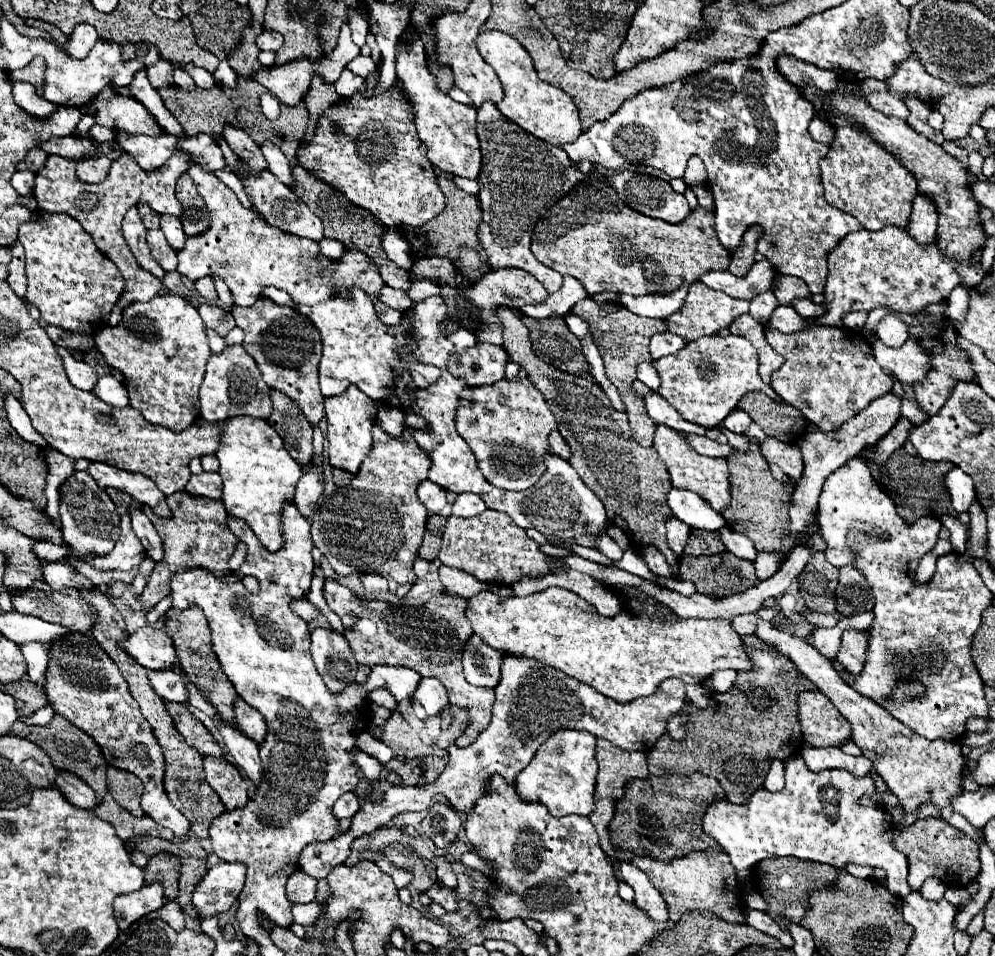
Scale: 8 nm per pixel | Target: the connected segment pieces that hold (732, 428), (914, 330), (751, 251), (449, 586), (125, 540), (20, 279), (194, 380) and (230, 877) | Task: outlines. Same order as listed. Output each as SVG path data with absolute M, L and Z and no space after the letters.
M733 410L733 414L729 414L729 418L725 418L725 422L721 426L733 434L745 434L749 424L751 424L749 414L745 414L743 410Z
M937 302L929 308L923 308L923 312L927 314L927 318L923 318L923 322L911 326L909 330L911 330L911 336L921 344L921 348L933 358L931 358L931 368L929 368L927 378L923 382L913 384L913 396L915 396L915 402L921 404L921 410L927 410L927 414L933 416L947 402L947 398L953 392L953 388L957 386L957 382L973 382L975 372L971 368L969 354L965 354L965 350L961 350L957 346L959 334L957 334L957 328L953 326L953 322L949 322L949 318L945 318L945 302Z
M751 226L747 232L745 232L745 236L743 236L743 240L741 240L741 244L739 244L739 248L735 250L735 254L731 256L731 264L729 264L729 272L731 274L735 274L735 276L745 276L747 272L749 272L749 268L753 266L753 256L755 256L755 250L757 250L757 240L761 238L761 226Z
M449 566L439 568L439 578L441 578L441 582L443 582L443 586L449 594L459 594L463 598L471 598L477 592L489 588L489 584L479 582L471 574L463 572L463 570L457 570L457 568L449 568Z
M127 514L121 516L121 538L115 548L107 556L89 558L87 562L97 570L131 570L139 566L143 560L143 546L131 528L131 520Z
M14 258L8 264L9 276L7 282L12 290L21 298L25 297L27 291L27 278L25 276L25 262Z
M159 294L149 302L129 304L123 310L119 326L99 330L95 344L105 362L123 372L129 404L139 410L147 422L169 430L185 430L199 418L199 386L211 350L201 316L185 298Z
M241 862L215 864L193 892L193 904L199 910L199 916L215 916L227 912L235 904L243 884L245 864Z

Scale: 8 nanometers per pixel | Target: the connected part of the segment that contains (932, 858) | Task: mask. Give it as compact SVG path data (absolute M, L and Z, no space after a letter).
M941 818L919 819L909 828L901 828L895 836L895 848L909 858L909 886L919 890L925 878L935 876L945 886L967 886L979 874L979 846L965 832L953 828Z

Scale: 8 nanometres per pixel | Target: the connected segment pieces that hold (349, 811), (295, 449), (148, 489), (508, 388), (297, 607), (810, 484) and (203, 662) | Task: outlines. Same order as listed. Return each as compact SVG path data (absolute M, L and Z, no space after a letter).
M355 792L343 794L343 796L333 804L333 814L335 814L337 820L351 818L357 810L359 810L359 798L357 798Z
M271 390L273 400L273 412L267 418L267 422L281 434L285 448L289 454L303 466L309 466L309 460L313 458L313 428L307 422L305 414L301 414L301 408L279 390Z
M91 462L87 470L99 482L99 486L103 486L103 490L111 486L115 490L127 492L139 504L147 504L161 517L167 518L172 515L165 501L165 495L147 476L141 476L141 474L133 476L129 472L123 472L123 470L117 470L117 468L109 468L107 464L97 464L97 462Z
M503 378L493 386L465 388L459 398L455 426L471 446L485 480L501 490L521 492L535 486L545 470L543 458L551 450L547 438L557 430L557 418L529 378Z
M299 598L297 602L293 602L293 612L299 614L299 616L301 616L303 620L307 620L307 622L317 620L317 616L319 616L319 608L313 606L307 598Z
M893 392L873 400L865 410L861 410L859 414L855 414L851 418L851 422L845 422L845 426L841 426L837 432L833 434L825 434L825 432L809 432L803 436L803 440L799 442L799 448L803 452L803 474L795 486L793 498L791 498L791 508L789 508L789 534L783 538L781 542L781 550L771 550L771 552L761 552L755 560L755 570L759 580L767 580L771 578L773 572L777 572L781 568L781 562L785 562L789 550L793 550L795 544L805 544L807 548L811 548L813 552L825 552L827 550L827 542L821 534L821 530L817 528L817 524L813 524L815 520L815 512L817 512L817 498L821 494L823 482L825 478L837 470L841 464L845 464L849 458L859 456L863 448L877 444L891 428L893 424L897 424L901 412L899 412L901 400L893 396Z
M193 606L191 610L189 608L187 610L169 610L165 630L167 630L167 634L171 634L171 638L175 642L177 658L179 658L183 672L189 676L191 682L195 682L195 686L201 690L201 694L207 698L207 702L213 704L217 716L227 724L235 724L233 706L235 706L237 692L233 690L233 684L225 678L221 664L217 662L217 656L211 648L211 630L209 630L205 614L197 606Z

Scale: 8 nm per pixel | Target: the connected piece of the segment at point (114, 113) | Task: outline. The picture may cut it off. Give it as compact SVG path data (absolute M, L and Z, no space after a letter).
M115 94L111 100L99 100L99 114L95 116L95 120L101 126L125 130L129 134L163 134L155 118L141 102L121 94Z

